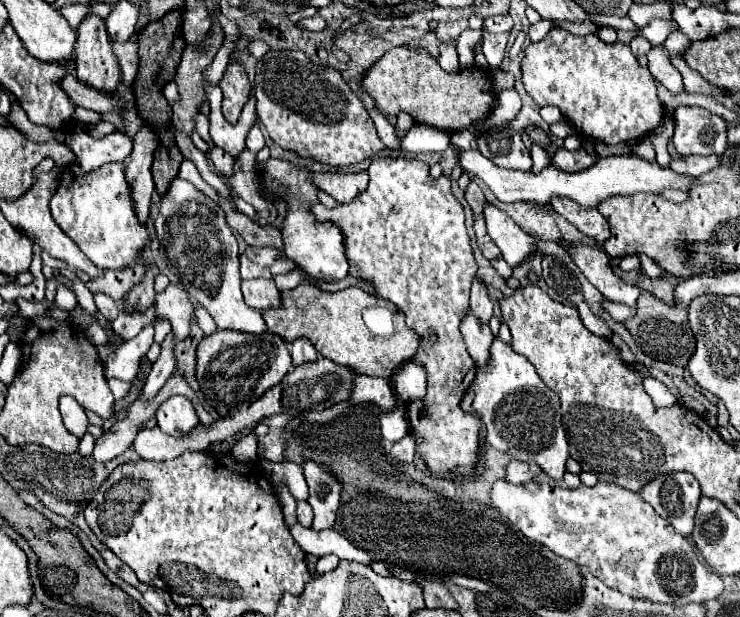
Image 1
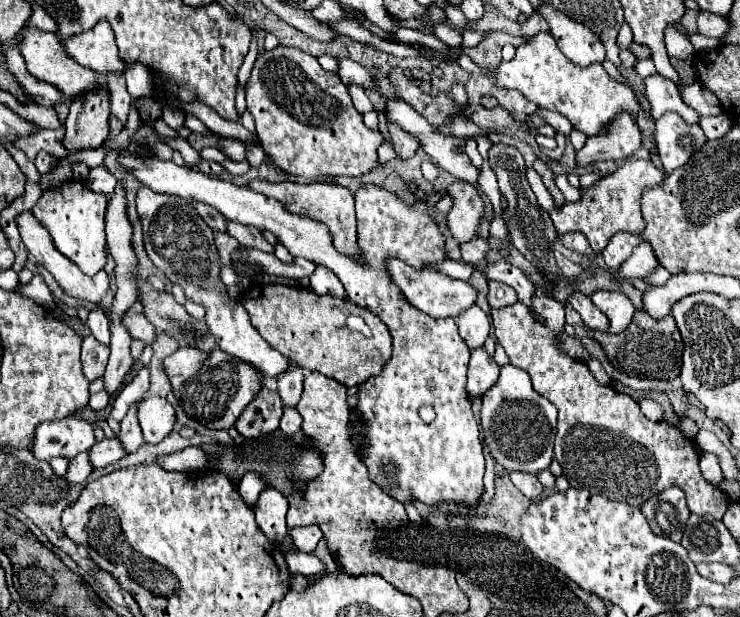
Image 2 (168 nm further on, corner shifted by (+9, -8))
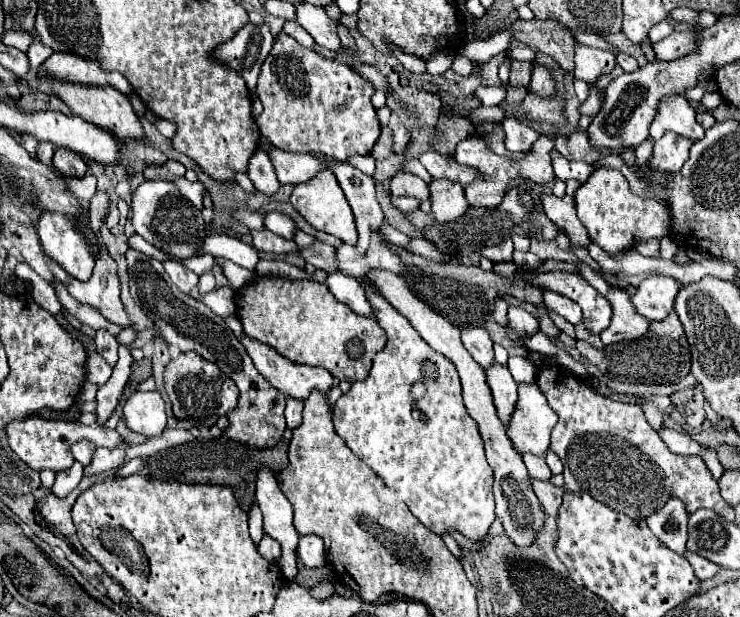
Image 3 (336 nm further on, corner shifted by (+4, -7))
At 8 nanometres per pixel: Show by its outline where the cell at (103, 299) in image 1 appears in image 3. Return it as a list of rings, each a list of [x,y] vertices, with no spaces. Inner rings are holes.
[[[96,330],[94,342],[96,342],[96,350],[102,354],[102,358],[106,362],[112,362],[112,366],[114,366],[116,358],[118,358],[118,354],[116,354],[116,350],[118,350],[116,338],[112,334],[108,334],[108,330]]]

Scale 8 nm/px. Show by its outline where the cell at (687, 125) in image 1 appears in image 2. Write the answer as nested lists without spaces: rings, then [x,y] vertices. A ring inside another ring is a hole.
[[[667,113],[661,119],[655,121],[655,145],[657,153],[661,157],[661,163],[667,173],[675,171],[683,163],[689,161],[689,157],[699,151],[707,137],[703,131],[695,125],[683,123],[683,119],[675,113]]]

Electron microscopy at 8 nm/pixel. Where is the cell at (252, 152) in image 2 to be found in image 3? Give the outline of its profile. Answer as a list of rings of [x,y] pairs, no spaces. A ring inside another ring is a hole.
[[[264,150],[254,152],[254,156],[250,158],[250,166],[248,166],[246,174],[252,180],[252,184],[256,186],[256,190],[260,190],[268,196],[272,196],[280,186],[276,174],[272,170],[272,164],[268,162],[268,156],[266,156]]]

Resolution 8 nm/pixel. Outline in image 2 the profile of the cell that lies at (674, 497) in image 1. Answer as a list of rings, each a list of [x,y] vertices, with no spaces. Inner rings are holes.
[[[669,487],[663,493],[651,497],[641,507],[641,513],[645,515],[655,535],[663,535],[671,541],[681,541],[683,527],[689,519],[689,509],[685,503],[685,493],[679,491],[679,487]]]

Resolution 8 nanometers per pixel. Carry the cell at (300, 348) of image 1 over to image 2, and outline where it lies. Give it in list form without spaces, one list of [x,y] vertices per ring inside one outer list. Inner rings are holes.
[[[293,363],[287,373],[279,375],[277,381],[279,381],[279,395],[283,399],[283,405],[295,407],[299,403],[301,391],[303,391],[303,369]]]

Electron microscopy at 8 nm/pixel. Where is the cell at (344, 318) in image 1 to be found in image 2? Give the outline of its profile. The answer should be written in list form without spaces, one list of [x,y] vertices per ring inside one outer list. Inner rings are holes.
[[[269,283],[251,287],[241,299],[241,305],[247,309],[253,327],[273,349],[299,367],[319,371],[345,387],[365,383],[371,375],[377,375],[392,353],[388,327],[371,311],[351,301],[341,301],[331,295],[321,297],[311,289]]]

